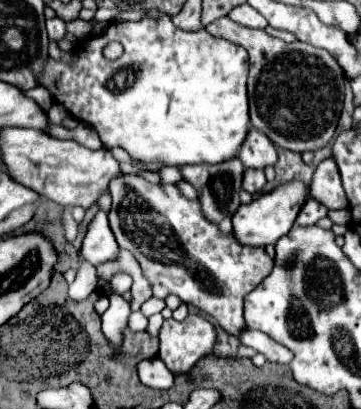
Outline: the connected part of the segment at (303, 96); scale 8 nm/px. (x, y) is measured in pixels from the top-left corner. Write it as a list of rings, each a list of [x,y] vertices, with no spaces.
[[[227,17],[209,23],[207,31],[245,47],[249,53],[249,113],[255,129],[265,133],[277,147],[295,153],[317,151],[331,141],[343,109],[345,73],[329,51],[301,41],[285,43],[263,29],[243,27]]]

